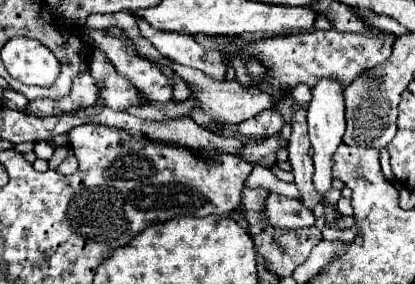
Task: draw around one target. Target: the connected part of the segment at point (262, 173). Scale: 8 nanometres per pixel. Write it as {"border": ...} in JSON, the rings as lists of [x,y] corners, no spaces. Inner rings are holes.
{"border":[[[261,165],[253,166],[253,170],[244,185],[249,188],[262,187],[271,193],[277,193],[290,198],[299,199],[300,197],[299,190],[294,183],[279,180],[268,168],[261,167]]]}

